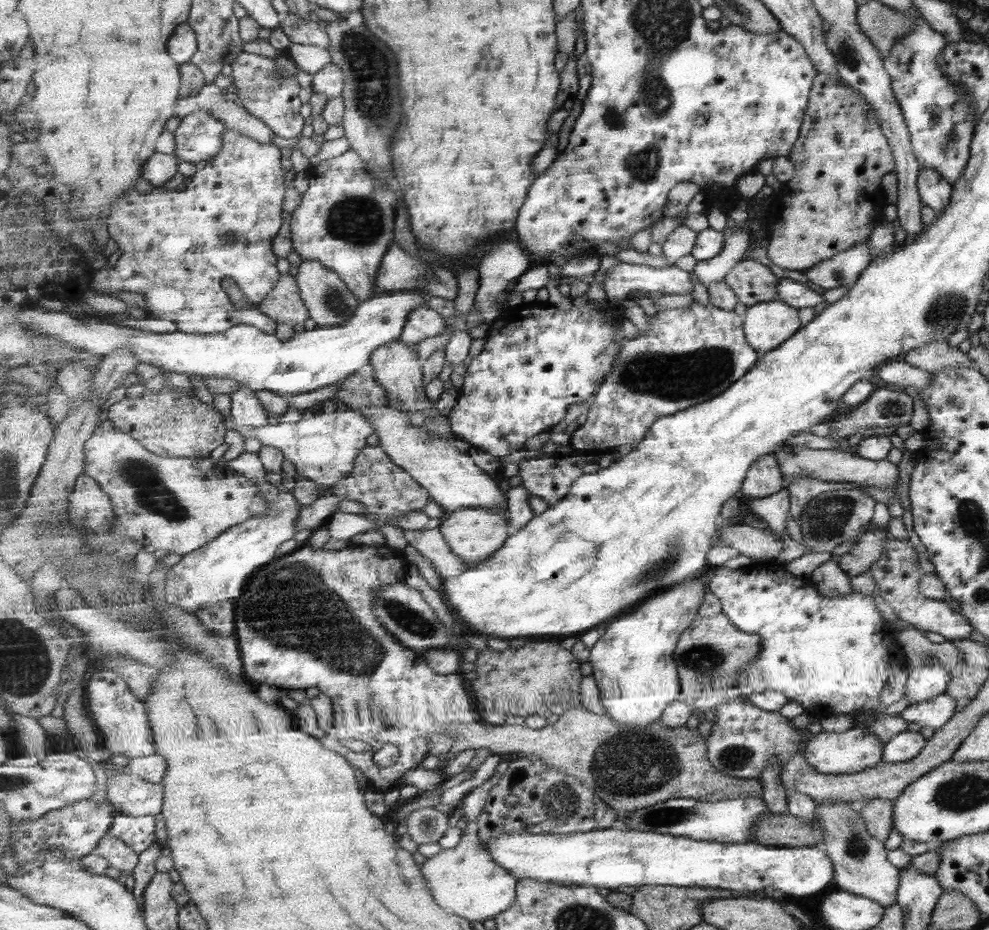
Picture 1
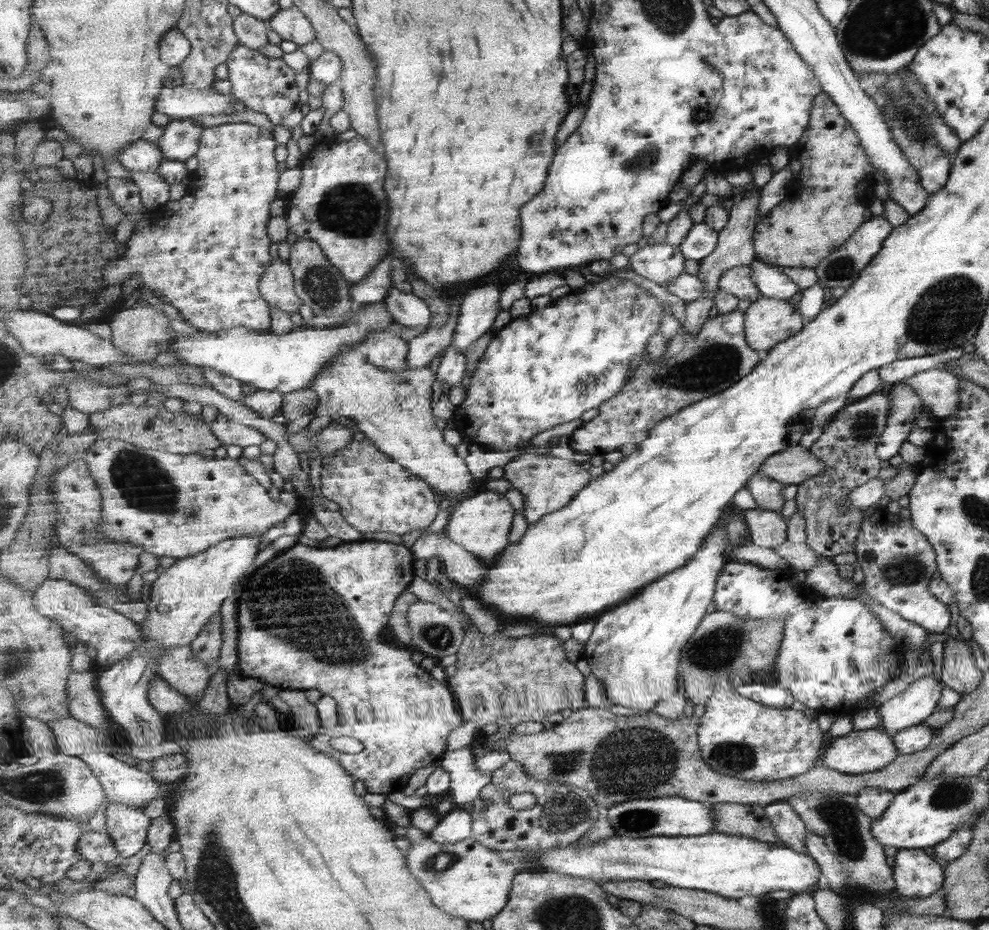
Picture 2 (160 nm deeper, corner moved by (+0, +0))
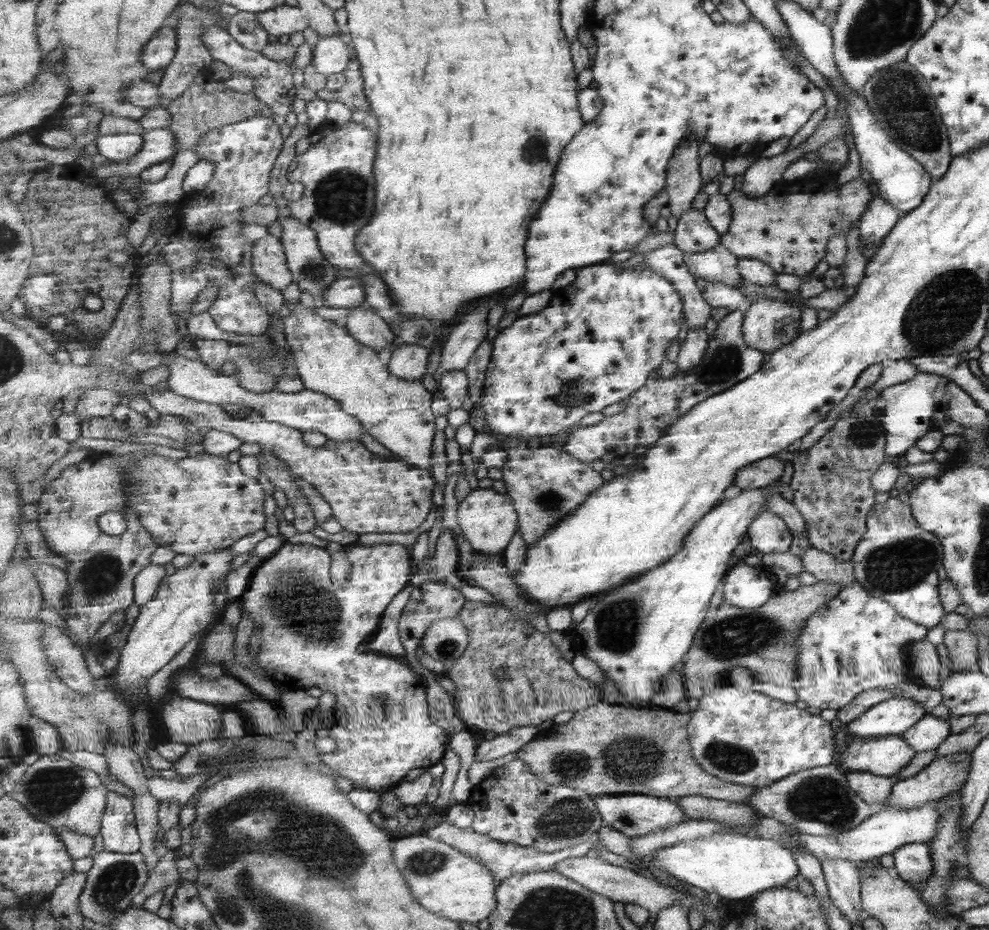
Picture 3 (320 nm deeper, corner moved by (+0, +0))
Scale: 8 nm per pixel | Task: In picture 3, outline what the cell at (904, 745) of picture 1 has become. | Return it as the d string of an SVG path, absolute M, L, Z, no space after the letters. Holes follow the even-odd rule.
M925 715L900 736L915 752L937 748L949 736L949 723L933 715Z

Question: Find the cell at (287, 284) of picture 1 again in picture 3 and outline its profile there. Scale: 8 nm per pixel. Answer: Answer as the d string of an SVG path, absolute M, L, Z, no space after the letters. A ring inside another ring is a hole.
M268 234L254 242L252 258L254 274L277 290L283 290L294 281L288 266L282 237Z

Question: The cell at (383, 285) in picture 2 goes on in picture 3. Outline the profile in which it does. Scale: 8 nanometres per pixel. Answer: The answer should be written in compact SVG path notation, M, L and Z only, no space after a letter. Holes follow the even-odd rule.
M348 277L335 280L322 296L322 304L331 308L352 309L366 300L362 282L358 278Z

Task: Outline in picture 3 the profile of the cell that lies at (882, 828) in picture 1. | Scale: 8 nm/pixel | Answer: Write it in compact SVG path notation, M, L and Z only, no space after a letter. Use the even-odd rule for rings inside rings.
M866 770L849 771L847 774L848 786L864 799L866 803L879 805L884 804L886 796L890 793L893 782L888 777L875 776Z

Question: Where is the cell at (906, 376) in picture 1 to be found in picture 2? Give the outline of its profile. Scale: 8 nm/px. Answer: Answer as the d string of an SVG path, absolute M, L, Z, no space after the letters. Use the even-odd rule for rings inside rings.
M943 368L919 372L899 383L908 384L922 398L921 402L936 420L945 419L957 411L959 378Z

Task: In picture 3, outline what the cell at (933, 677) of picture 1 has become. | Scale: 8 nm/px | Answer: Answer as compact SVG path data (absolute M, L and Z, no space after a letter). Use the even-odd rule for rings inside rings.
M896 696L883 700L846 724L848 737L875 738L901 735L925 716L922 706Z

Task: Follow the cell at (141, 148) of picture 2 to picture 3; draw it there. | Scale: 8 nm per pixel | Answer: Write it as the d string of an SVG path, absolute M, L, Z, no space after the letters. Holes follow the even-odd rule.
M118 133L102 135L96 140L98 152L110 161L122 161L135 156L144 146L139 134Z

